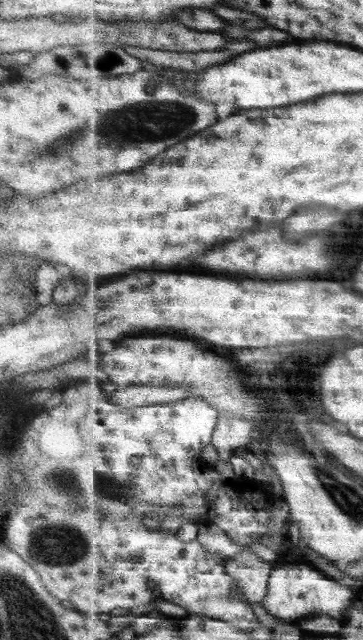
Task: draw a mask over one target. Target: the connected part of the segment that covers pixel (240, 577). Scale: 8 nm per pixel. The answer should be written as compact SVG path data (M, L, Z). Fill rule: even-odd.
M247 550L241 555L227 559L227 573L232 575L245 595L264 607L265 596L270 590L270 579L275 568L272 562L264 561L260 555Z

